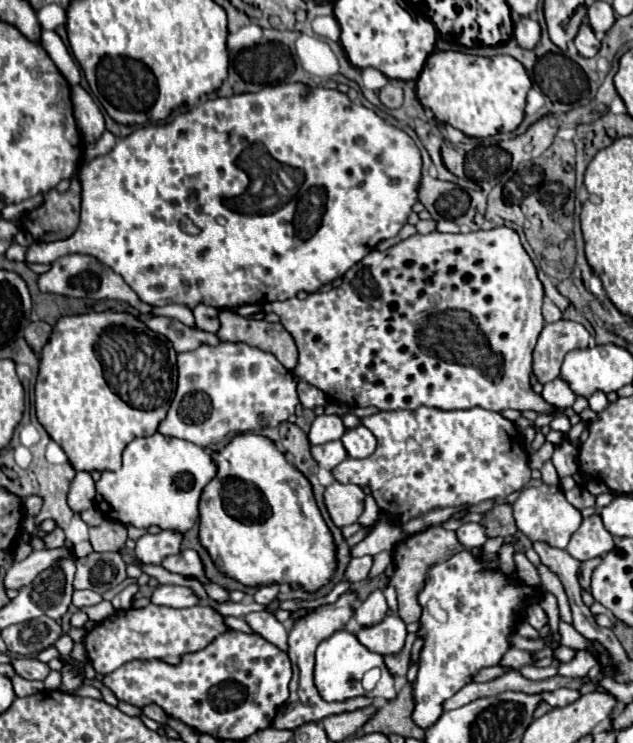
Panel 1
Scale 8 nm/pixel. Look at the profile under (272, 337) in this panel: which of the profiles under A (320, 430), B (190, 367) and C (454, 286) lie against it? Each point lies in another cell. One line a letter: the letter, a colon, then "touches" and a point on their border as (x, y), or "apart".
A: apart
B: touches (261, 349)
C: touches (294, 342)

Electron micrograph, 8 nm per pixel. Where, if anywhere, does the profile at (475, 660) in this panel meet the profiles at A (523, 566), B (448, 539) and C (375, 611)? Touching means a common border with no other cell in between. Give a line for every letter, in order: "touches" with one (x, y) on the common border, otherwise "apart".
A: touches (527, 583)
B: touches (424, 579)
C: apart

